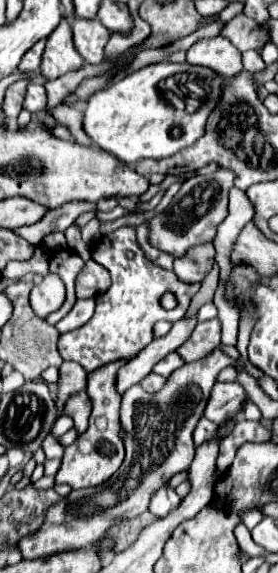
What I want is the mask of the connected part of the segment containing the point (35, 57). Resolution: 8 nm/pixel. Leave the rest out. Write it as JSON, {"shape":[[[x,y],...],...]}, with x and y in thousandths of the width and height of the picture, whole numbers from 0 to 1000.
{"shape":[[[151,68],[151,75],[129,75],[108,89],[94,89],[94,96],[79,99],[79,110],[65,113],[72,124],[86,127],[122,127],[144,120],[144,103],[151,103],[151,89],[165,82],[165,68]]]}

